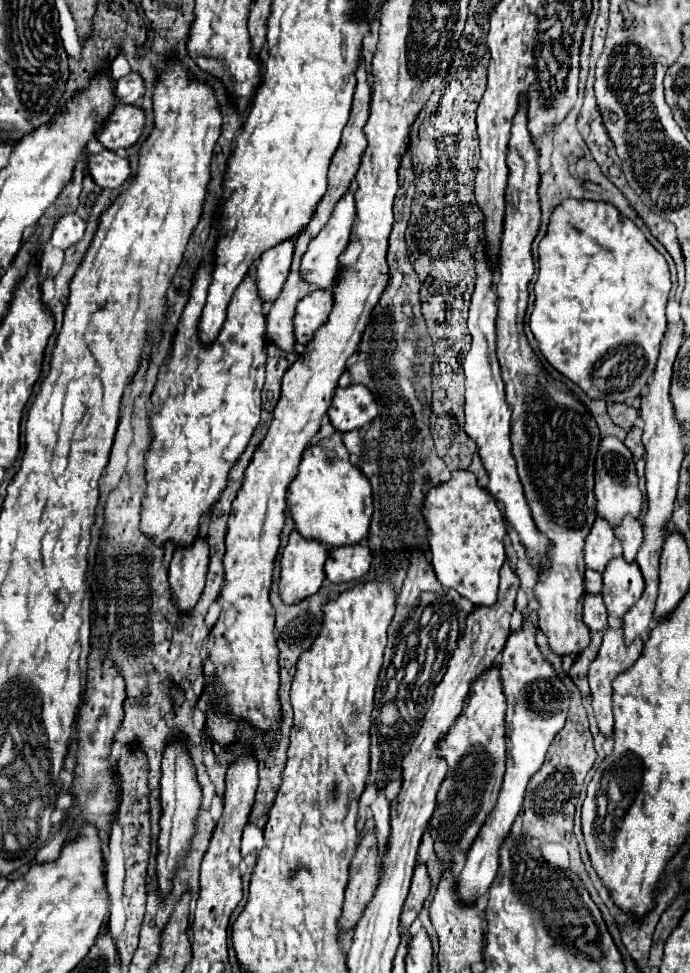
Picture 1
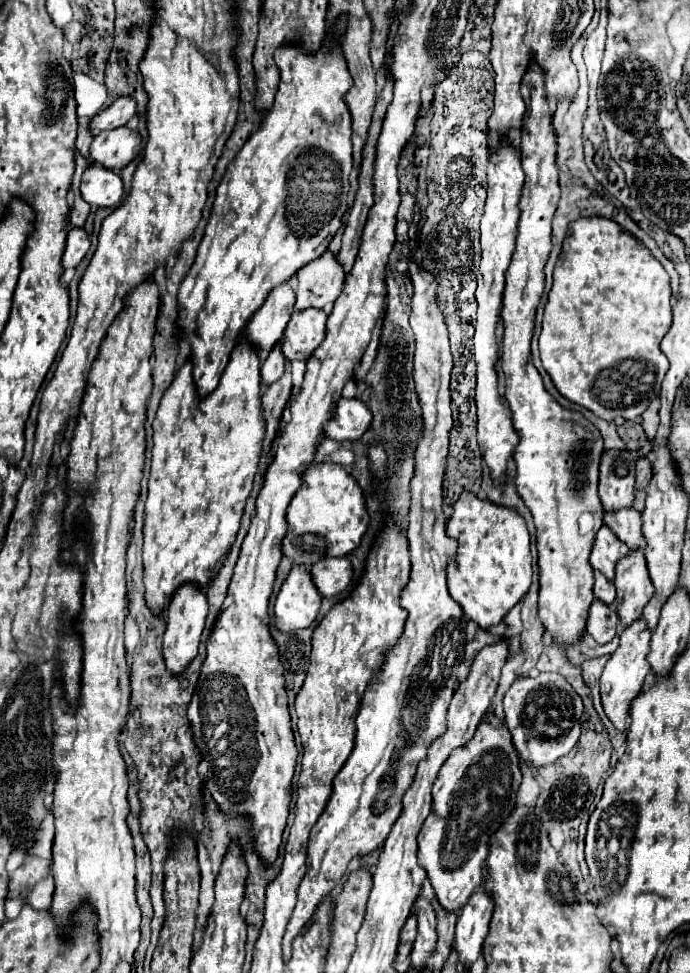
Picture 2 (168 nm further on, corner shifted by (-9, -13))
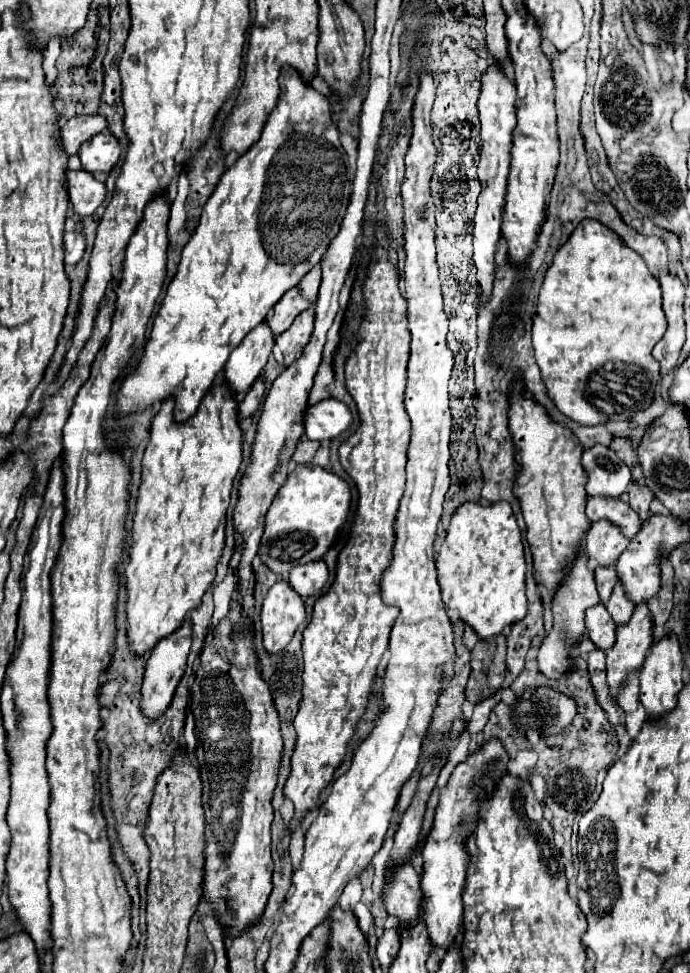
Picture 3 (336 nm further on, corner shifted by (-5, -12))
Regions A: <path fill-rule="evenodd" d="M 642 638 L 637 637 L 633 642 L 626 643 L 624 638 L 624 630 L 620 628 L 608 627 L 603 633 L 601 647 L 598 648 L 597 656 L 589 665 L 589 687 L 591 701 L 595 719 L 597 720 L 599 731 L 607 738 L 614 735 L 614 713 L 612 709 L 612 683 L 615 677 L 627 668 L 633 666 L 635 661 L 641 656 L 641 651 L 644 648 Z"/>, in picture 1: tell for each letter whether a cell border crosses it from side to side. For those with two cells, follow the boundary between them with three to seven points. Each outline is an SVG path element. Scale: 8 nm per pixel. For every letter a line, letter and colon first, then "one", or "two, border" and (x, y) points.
A: one

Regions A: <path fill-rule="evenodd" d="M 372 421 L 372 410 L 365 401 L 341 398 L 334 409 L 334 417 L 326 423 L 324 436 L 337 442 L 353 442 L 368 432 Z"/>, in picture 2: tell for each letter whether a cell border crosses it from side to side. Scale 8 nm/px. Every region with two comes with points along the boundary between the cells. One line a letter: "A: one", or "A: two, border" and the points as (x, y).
A: one

